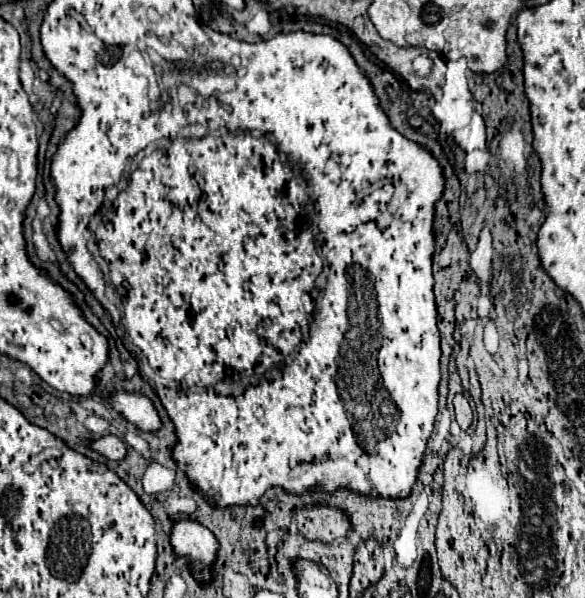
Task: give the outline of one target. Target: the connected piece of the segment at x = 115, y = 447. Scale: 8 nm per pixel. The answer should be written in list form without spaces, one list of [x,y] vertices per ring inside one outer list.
[[[104,435],[100,439],[86,441],[86,447],[94,449],[96,453],[100,453],[112,461],[120,461],[126,457],[126,443],[122,439],[118,439],[116,435]]]

